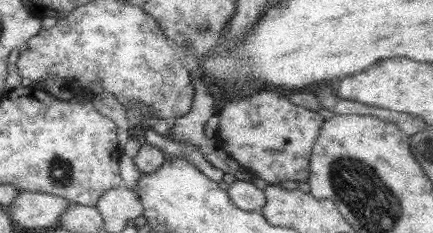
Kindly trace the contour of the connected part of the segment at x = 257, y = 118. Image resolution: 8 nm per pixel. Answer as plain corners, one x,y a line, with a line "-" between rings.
280,91
256,92
234,101
228,101
217,113
219,126
214,140
218,149
225,151
232,159
252,174
268,183
278,185
281,181
307,182
311,149
319,136
325,117
318,112
290,102

